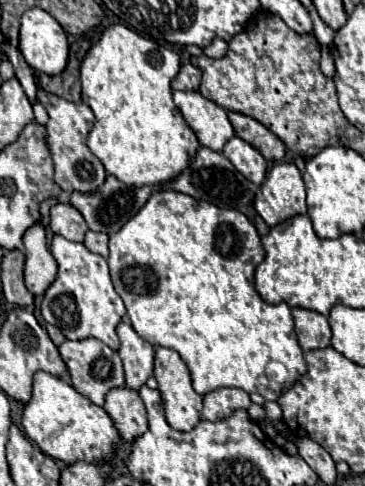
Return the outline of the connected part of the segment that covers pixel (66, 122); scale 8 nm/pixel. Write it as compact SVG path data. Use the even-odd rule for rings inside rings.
M38 90L38 100L48 112L48 122L46 122L46 140L48 148L54 160L54 182L64 190L64 192L94 192L106 178L102 162L94 158L94 154L86 146L86 134L94 126L94 114L92 110L80 102L68 102L60 96L54 96L50 92Z

